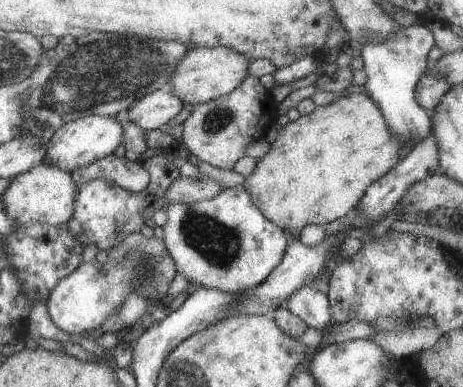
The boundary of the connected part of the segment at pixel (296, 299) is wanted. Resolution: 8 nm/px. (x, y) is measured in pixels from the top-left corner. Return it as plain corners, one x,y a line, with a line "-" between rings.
310,285
296,289
287,297
285,306
289,308
299,319
302,319
308,327
324,331
330,323
331,314
327,296

